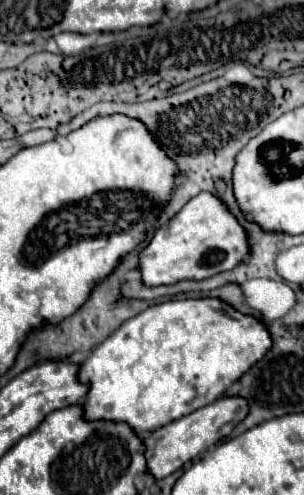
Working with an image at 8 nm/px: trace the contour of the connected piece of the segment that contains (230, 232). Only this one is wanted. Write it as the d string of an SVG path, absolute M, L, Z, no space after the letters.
M212 193L192 197L166 227L158 227L150 243L138 253L138 269L146 287L174 285L182 279L202 281L234 269L248 259L246 231L238 225L226 205Z

